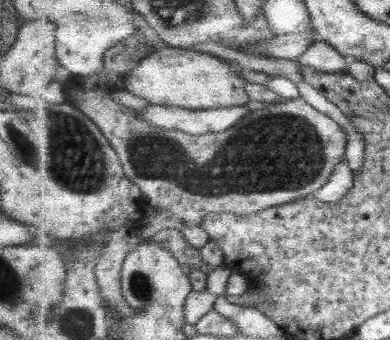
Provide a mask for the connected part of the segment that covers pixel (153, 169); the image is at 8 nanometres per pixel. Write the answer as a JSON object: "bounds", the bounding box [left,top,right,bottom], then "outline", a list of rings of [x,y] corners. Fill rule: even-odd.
{"bounds":[56,74,347,236],"outline":[[[94,74],[72,78],[70,82],[59,85],[56,96],[78,108],[101,129],[118,152],[127,176],[143,191],[145,203],[158,207],[160,212],[146,219],[145,232],[150,236],[163,229],[182,232],[185,227],[201,225],[204,216],[210,212],[252,215],[295,202],[324,187],[347,153],[347,134],[341,125],[303,97],[265,105],[262,109],[250,111],[243,121],[226,131],[198,137],[175,129],[160,131],[141,120],[137,110],[117,102],[112,95],[113,90],[118,88],[100,74]]]}

